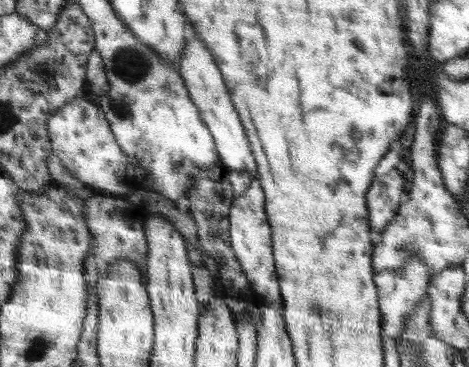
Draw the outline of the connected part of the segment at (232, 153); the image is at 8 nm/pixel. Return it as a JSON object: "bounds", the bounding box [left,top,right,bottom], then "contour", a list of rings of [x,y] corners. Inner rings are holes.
{"bounds":[178,23,259,180],"contour":[[[189,23],[187,39],[188,45],[185,45],[185,49],[183,49],[184,55],[181,57],[178,70],[187,85],[192,103],[196,104],[200,111],[200,116],[203,117],[209,132],[212,133],[216,150],[220,155],[219,162],[230,171],[249,173],[255,180],[259,173],[256,167],[256,158],[252,153],[251,141],[248,140],[243,121],[240,120],[240,115],[229,98],[230,89],[225,86],[223,74],[215,65],[213,54],[205,46],[204,40],[192,31],[191,23]]]}

